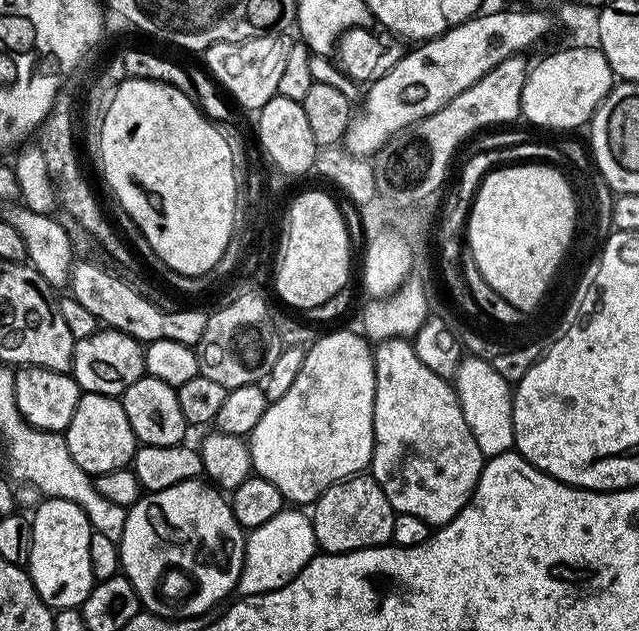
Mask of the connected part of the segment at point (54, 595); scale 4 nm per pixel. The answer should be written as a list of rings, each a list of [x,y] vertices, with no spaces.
[[[64,499],[42,500],[43,504],[30,516],[33,529],[33,553],[29,574],[41,601],[52,609],[82,608],[97,580],[89,561],[91,523],[87,515],[73,501]]]

